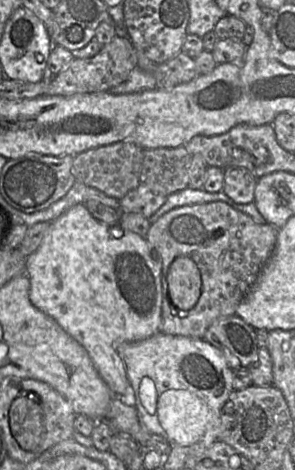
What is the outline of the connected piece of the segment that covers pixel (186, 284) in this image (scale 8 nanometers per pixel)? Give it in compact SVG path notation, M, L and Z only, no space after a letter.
M187 256L175 258L167 281L169 296L178 309L189 311L197 304L202 293L202 277L194 260Z

